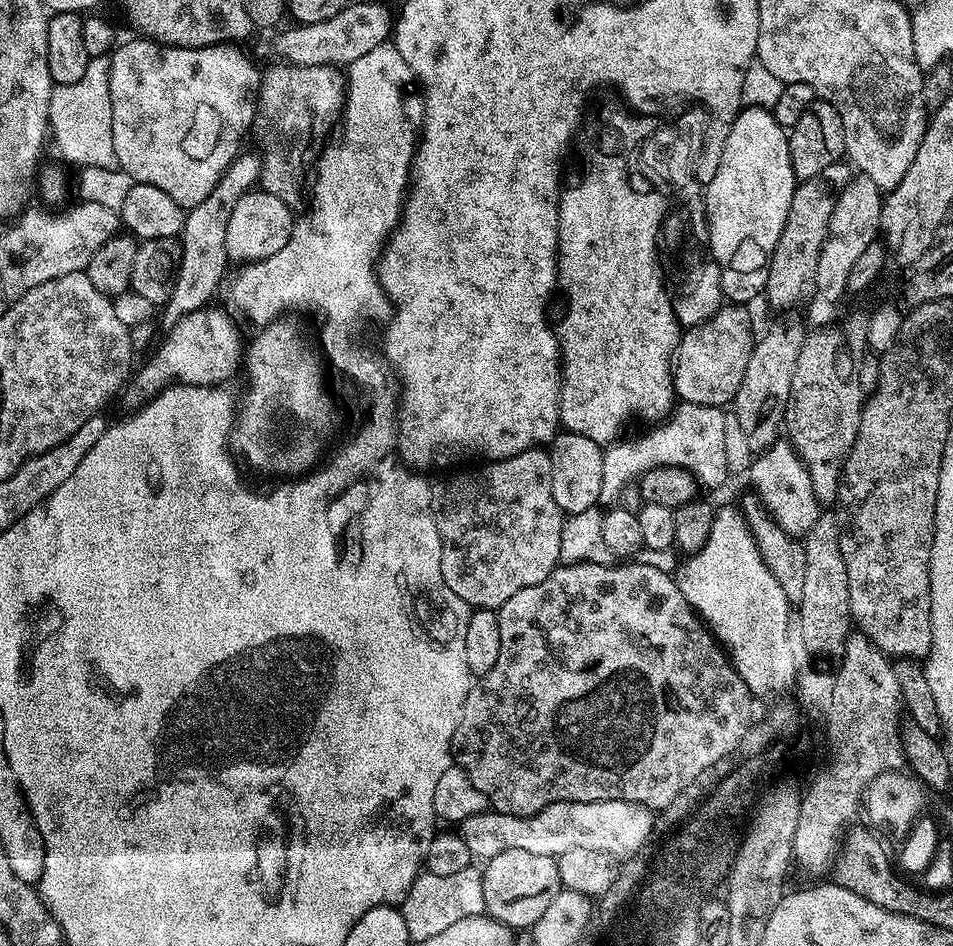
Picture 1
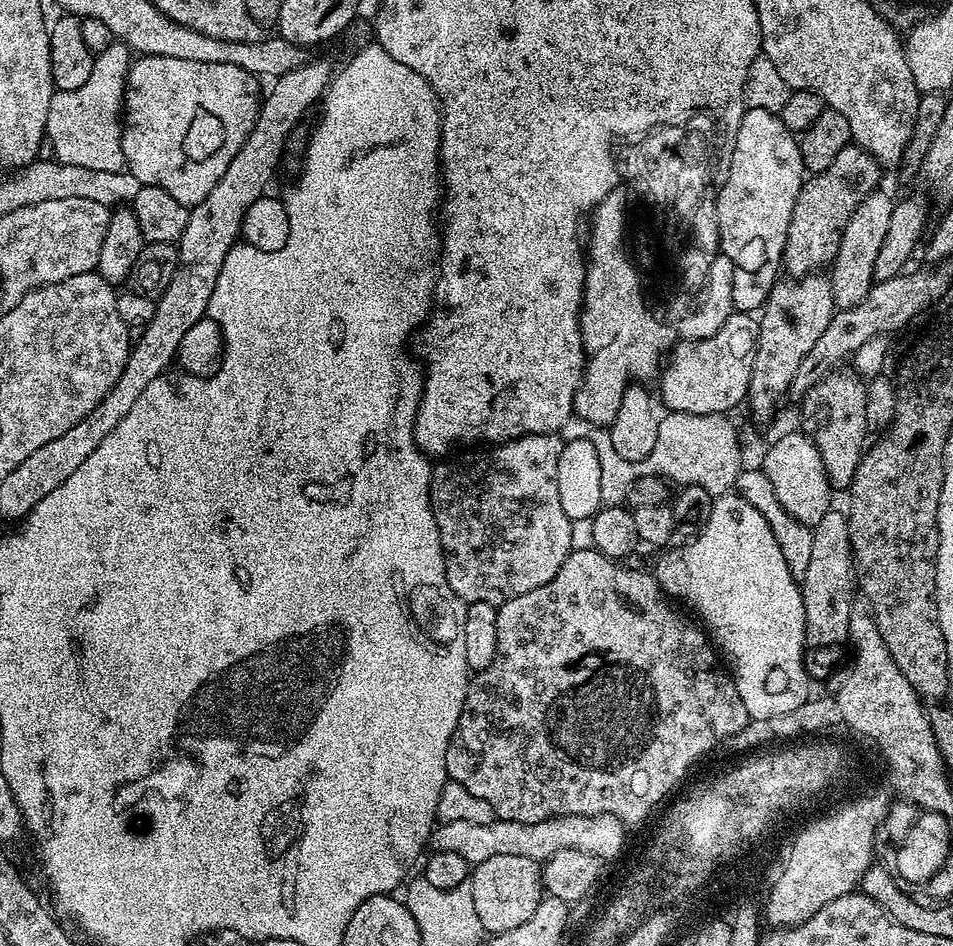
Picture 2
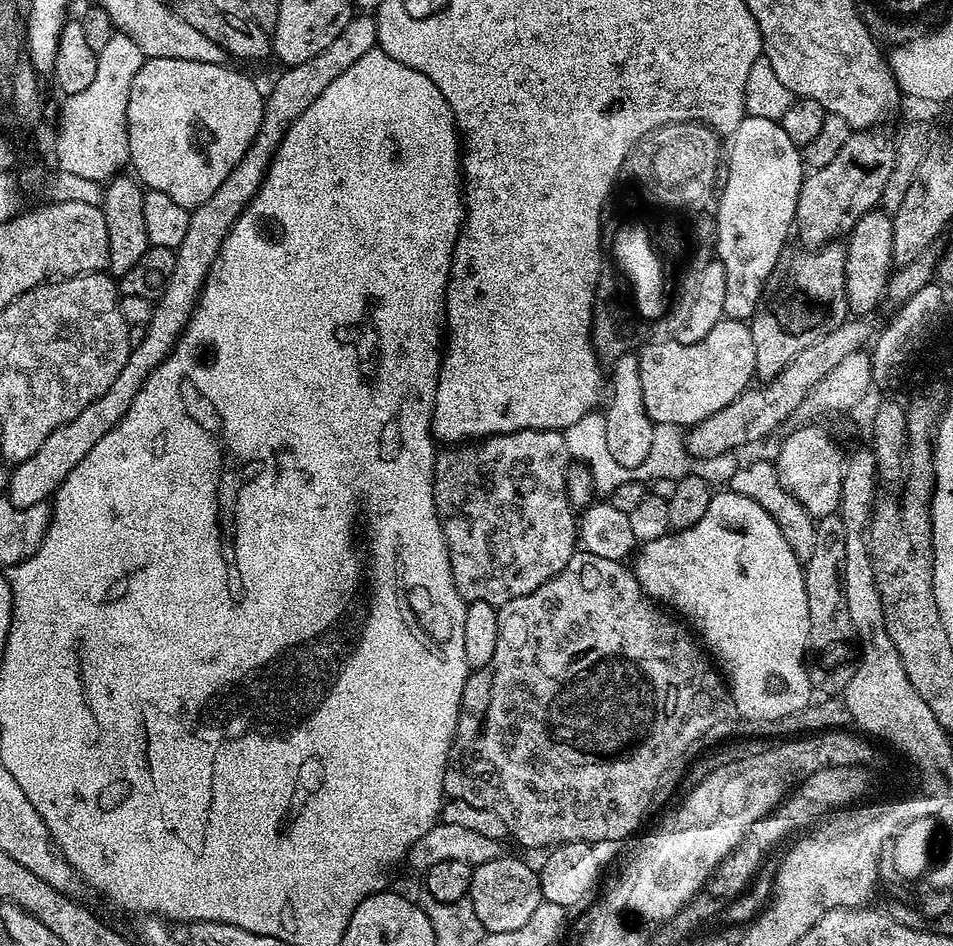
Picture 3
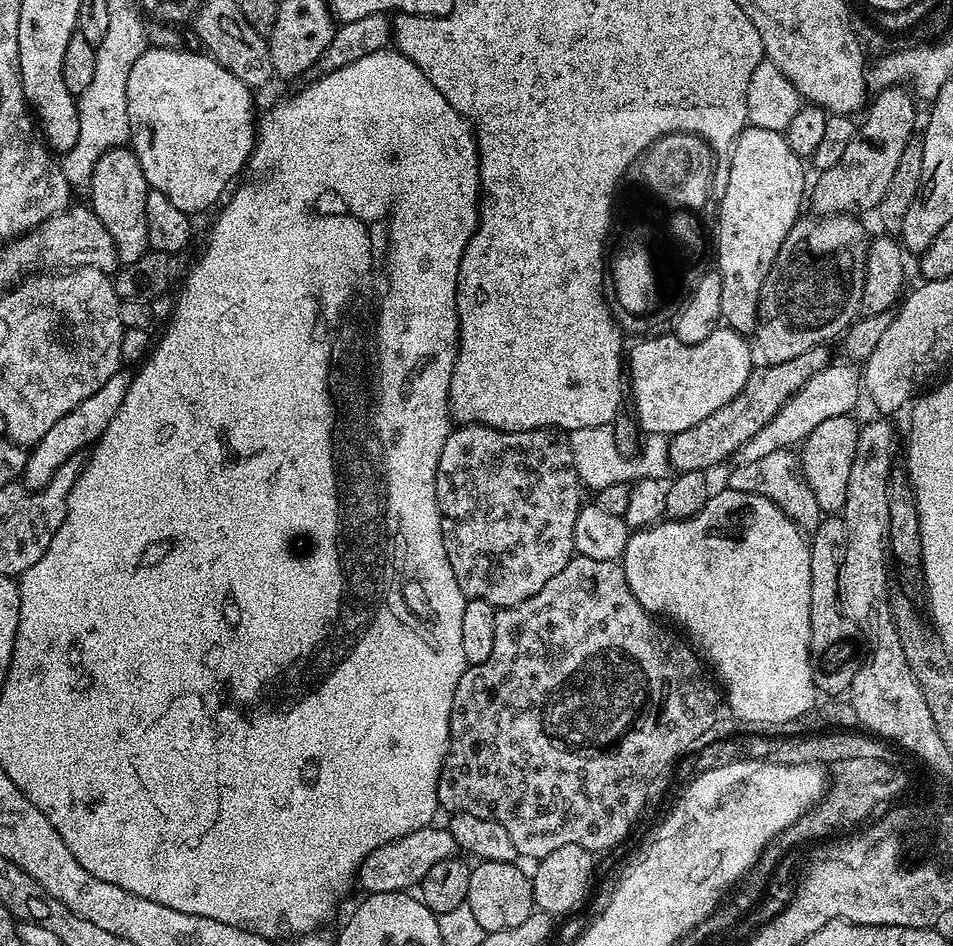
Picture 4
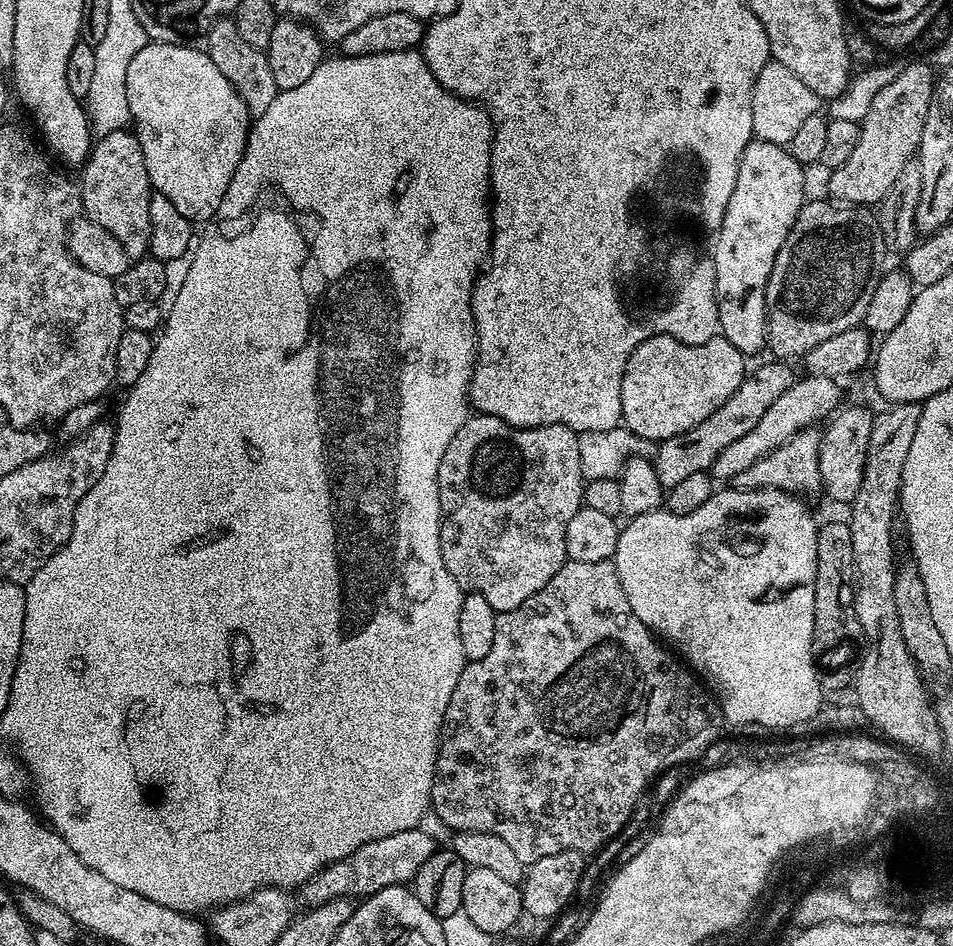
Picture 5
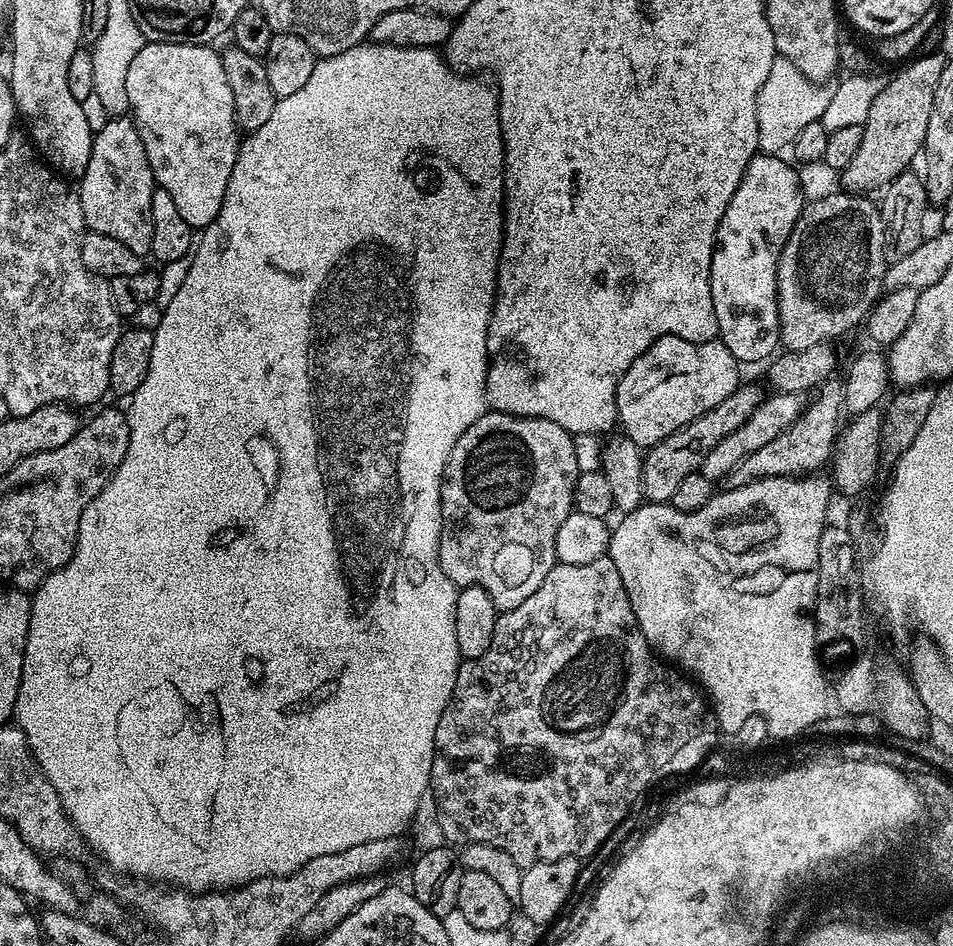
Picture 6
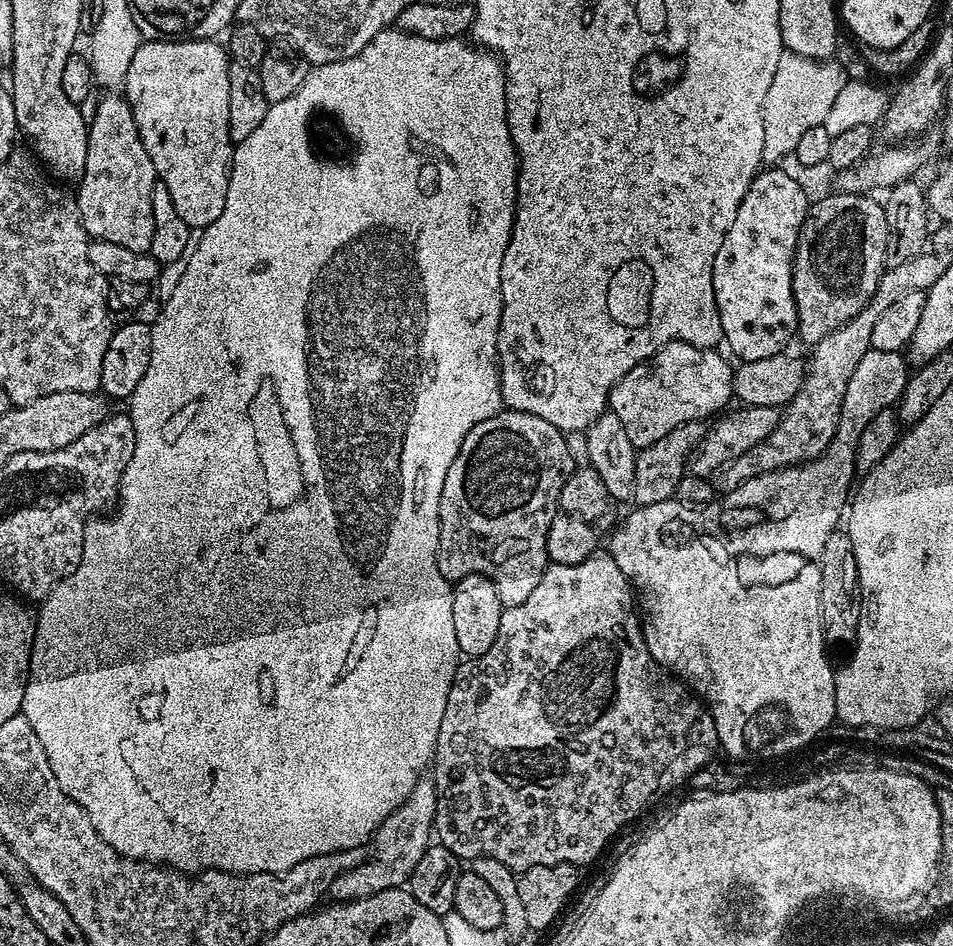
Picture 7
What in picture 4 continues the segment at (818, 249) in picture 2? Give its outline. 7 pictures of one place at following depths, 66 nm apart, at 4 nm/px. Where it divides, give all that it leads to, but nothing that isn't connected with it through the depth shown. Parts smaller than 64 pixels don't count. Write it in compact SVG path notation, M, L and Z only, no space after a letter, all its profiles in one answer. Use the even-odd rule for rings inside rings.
M893 86L881 88L871 97L867 105L868 117L859 121L856 133L850 144L843 151L842 158L834 166L821 171L816 177L816 185L810 188L810 204L813 204L815 211L820 214L864 214L879 209L886 189L890 187L890 178L894 178L894 170L898 161L902 158L902 150L914 139L912 132L916 128L916 104L912 101L913 93L904 86Z

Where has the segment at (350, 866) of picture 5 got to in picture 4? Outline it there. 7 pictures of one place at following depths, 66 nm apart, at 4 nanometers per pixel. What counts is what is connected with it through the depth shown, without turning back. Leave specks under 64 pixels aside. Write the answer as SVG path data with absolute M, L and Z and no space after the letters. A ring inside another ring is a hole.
M429 826L419 828L386 846L378 846L360 863L358 884L365 889L365 893L374 892L408 892L415 889L426 878L426 873L437 862L451 860L457 855L458 845L447 827Z

